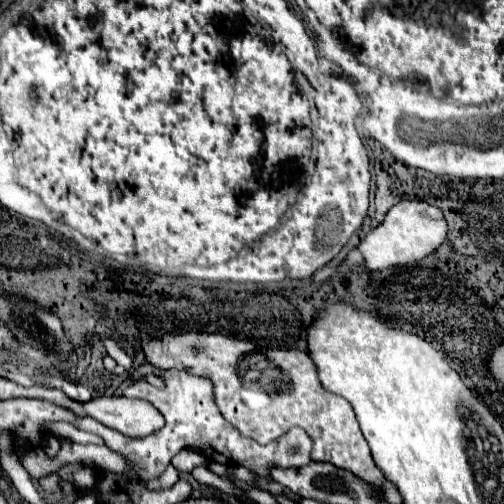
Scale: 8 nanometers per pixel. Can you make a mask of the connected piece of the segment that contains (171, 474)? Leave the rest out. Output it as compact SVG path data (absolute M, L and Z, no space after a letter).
M170 464L170 466L166 468L166 472L162 474L160 482L150 482L150 486L152 486L152 488L168 488L168 486L172 486L176 480L178 480L178 470Z

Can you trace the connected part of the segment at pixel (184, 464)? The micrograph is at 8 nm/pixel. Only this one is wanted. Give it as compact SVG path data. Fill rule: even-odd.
M180 450L174 458L172 464L180 470L180 472L192 472L196 466L206 464L208 460L204 458L204 454L200 450Z

